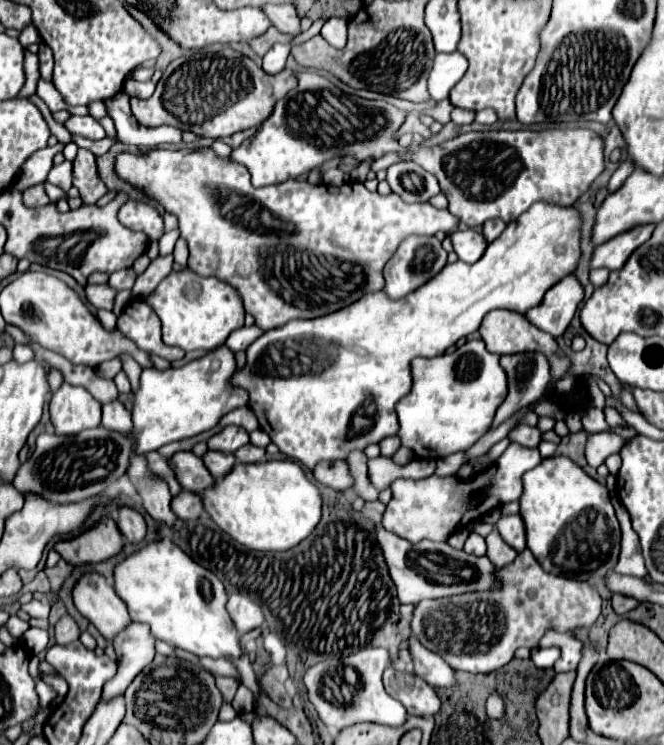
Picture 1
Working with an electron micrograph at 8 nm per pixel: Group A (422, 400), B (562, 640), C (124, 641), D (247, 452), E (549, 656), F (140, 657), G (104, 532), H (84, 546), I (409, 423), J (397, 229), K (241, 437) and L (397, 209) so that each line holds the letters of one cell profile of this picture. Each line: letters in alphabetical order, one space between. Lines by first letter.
A I
B
C F
D
E
G H
J L
K

